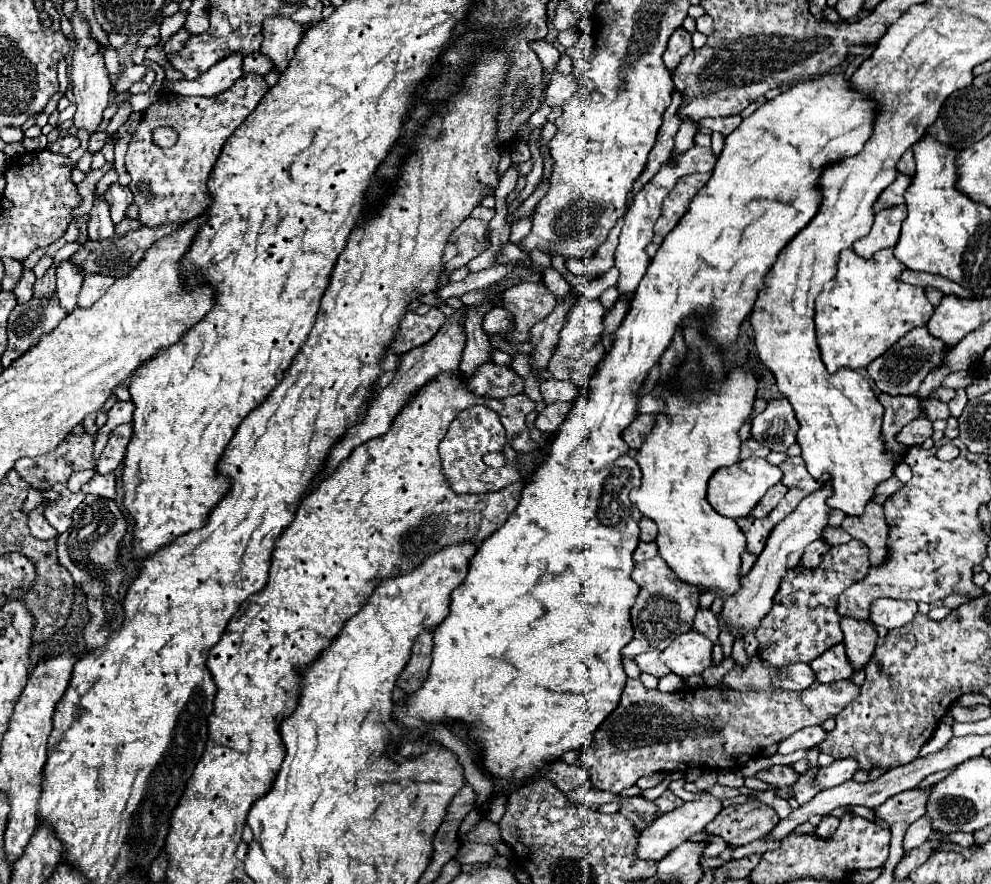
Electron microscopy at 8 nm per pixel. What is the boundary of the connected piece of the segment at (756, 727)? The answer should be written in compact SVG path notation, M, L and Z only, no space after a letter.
M628 679L626 681L626 687L624 687L624 693L622 693L622 699L620 699L620 705L608 715L608 719L598 727L592 743L588 747L582 749L582 763L584 767L588 769L590 773L590 779L594 783L596 789L602 789L602 791L612 791L612 793L620 793L624 791L626 787L632 787L636 785L636 781L642 777L642 775L652 775L652 773L668 773L668 771L692 771L694 767L700 769L700 771L732 771L732 769L740 769L750 757L756 757L758 751L762 751L764 747L768 745L774 745L774 743L780 743L782 739L790 737L792 733L808 727L808 725L822 725L826 719L832 719L836 717L850 701L854 701L858 697L858 687L852 685L850 681L836 681L836 683L830 683L830 685L820 685L818 681L812 683L808 689L804 691L748 691L748 693L740 693L740 691L728 691L728 689L718 689L718 687L700 687L700 689L684 689L684 693L662 693L658 689L646 689L642 685L640 679Z

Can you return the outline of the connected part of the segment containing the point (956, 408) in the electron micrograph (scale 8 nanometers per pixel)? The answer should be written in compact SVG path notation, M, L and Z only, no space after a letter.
M964 388L956 390L956 396L948 403L950 416L958 418L966 406L968 398Z

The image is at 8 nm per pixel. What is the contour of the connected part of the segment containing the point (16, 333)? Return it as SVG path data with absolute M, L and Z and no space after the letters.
M32 297L24 305L16 305L8 317L8 345L2 355L2 367L10 367L22 353L26 353L44 333L50 333L68 311L60 307L58 299Z

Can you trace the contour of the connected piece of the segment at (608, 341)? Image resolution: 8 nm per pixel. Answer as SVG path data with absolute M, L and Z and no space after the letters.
M622 297L622 299L618 299L618 303L614 305L614 309L606 313L606 317L604 317L604 325L606 325L604 345L606 345L606 347L610 347L610 345L612 345L612 335L618 331L620 323L624 321L626 309L628 309L628 301L626 301L626 297Z

